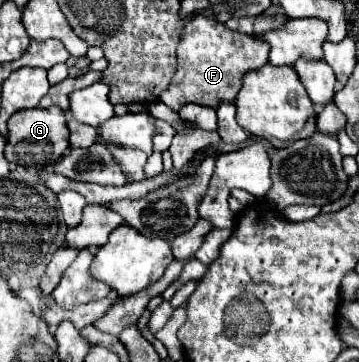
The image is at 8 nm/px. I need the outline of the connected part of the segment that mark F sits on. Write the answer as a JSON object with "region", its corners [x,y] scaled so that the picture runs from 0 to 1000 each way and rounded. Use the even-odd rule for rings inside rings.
{"region":[[[543,44],[521,66],[526,72],[510,77],[504,116],[493,127],[493,204],[482,210],[465,265],[448,265],[443,276],[487,309],[521,282],[543,282],[582,298],[599,298],[616,282],[649,282],[671,243],[671,210],[694,193],[716,193],[744,177],[749,127],[738,127],[738,116],[727,110],[710,110],[705,99],[682,99],[671,88],[627,77],[599,50]]]}

